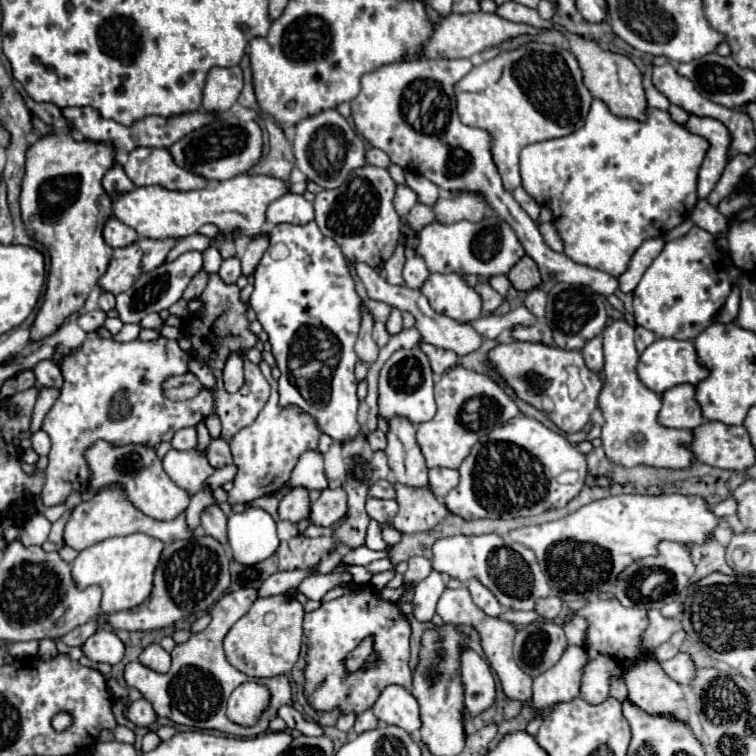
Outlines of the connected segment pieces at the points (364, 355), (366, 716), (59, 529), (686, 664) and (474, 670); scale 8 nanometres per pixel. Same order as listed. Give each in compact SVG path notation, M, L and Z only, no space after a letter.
M365 305L361 307L361 313L363 313L363 317L361 317L361 331L359 331L359 339L355 343L355 351L357 351L361 361L373 363L377 359L377 353L379 353L379 347L377 347L377 343L371 337L373 317L371 317L371 313L369 313L369 309Z
M365 711L361 715L357 715L357 721L355 721L355 733L365 733L365 731L371 731L379 725L377 717L371 713L371 711Z
M67 511L67 513L65 513L59 521L55 521L53 527L51 527L51 533L49 533L49 539L47 539L47 541L55 543L57 547L63 547L63 525L65 525L65 521L69 519L69 513L71 513L71 511Z
M677 653L677 657L673 659L667 659L667 661L659 661L659 665L663 667L663 671L673 679L677 681L679 685L687 685L695 679L695 663L691 661L691 655L689 653Z
M461 643L461 679L465 691L465 707L469 715L479 715L495 701L495 681L489 665L465 643Z

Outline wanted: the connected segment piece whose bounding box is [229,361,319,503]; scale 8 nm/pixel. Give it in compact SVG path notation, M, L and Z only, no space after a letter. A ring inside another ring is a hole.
M263 361L261 373L265 379L271 383L271 397L261 409L257 421L245 429L241 429L231 445L233 461L239 467L239 473L233 481L233 489L229 491L229 503L243 503L261 495L271 495L277 493L285 481L289 479L289 473L293 471L293 465L297 465L297 457L305 453L305 449L315 449L319 441L319 427L317 421L305 413L299 407L289 407L283 409L279 405L279 391L277 391L277 381L271 377L271 367Z

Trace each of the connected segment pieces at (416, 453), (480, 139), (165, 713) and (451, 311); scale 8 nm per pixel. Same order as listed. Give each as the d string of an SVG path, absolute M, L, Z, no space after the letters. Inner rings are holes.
M393 417L387 431L385 447L391 479L411 489L429 489L427 465L415 441L415 425L405 417Z
M417 59L389 63L363 75L361 93L351 101L351 117L357 131L373 147L385 151L393 163L401 165L405 171L427 177L439 189L473 189L481 193L489 201L489 207L517 233L525 253L539 265L545 289L563 281L587 285L599 295L615 293L617 279L613 275L579 265L565 253L555 253L545 245L533 219L521 209L513 195L503 189L501 177L489 153L489 133L477 127L467 127L459 121L453 85L465 77L471 67L473 63L469 59Z
M239 589L239 591L223 595L211 609L211 623L203 631L191 635L189 641L175 645L175 661L171 663L169 673L161 675L161 673L147 669L139 661L133 661L125 667L127 685L139 689L141 695L153 705L153 709L159 717L167 717L173 723L179 723L185 727L215 729L215 731L229 733L235 737L257 737L257 735L269 731L269 721L277 717L277 709L281 705L293 705L291 683L289 683L287 675L277 675L271 679L259 679L259 683L267 685L271 691L271 705L263 713L263 717L257 725L253 725L253 727L233 725L225 715L225 705L227 705L231 691L237 689L241 683L251 681L251 677L237 671L233 665L229 665L225 651L223 651L223 637L231 629L231 625L249 611L249 607L253 605L253 601L257 597L259 597L257 589Z
M431 273L421 287L421 293L437 313L451 317L457 323L467 323L481 315L481 297L459 273Z

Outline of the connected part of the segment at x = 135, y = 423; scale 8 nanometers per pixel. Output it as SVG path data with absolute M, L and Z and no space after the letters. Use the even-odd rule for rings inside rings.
M97 331L87 333L83 345L79 351L73 351L69 347L57 345L53 361L61 361L61 373L65 377L65 385L55 401L55 405L49 409L43 421L43 429L51 437L51 453L49 453L49 465L45 469L47 483L45 483L45 507L57 505L65 501L65 497L71 491L83 491L87 487L89 479L89 467L85 465L83 451L97 439L111 441L115 445L125 445L125 443L143 443L149 447L159 445L161 441L171 441L171 437L183 429L183 427L195 427L199 421L207 419L213 411L213 395L209 391L201 391L197 397L187 399L187 401L169 401L161 393L161 383L171 377L171 375L181 375L187 373L189 365L189 351L183 351L177 341L159 337L157 341L129 341L129 343L119 343L115 339L103 339L99 337Z

